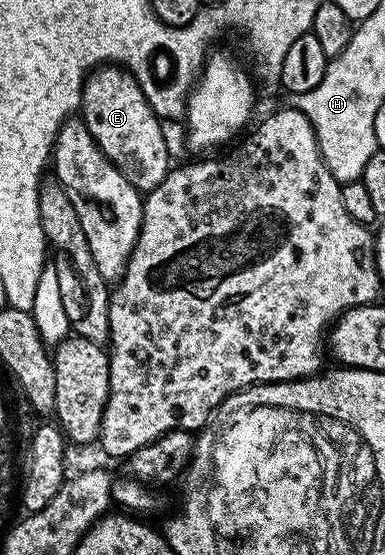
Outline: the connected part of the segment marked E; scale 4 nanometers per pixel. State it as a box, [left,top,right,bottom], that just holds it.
[81,63,173,194]

